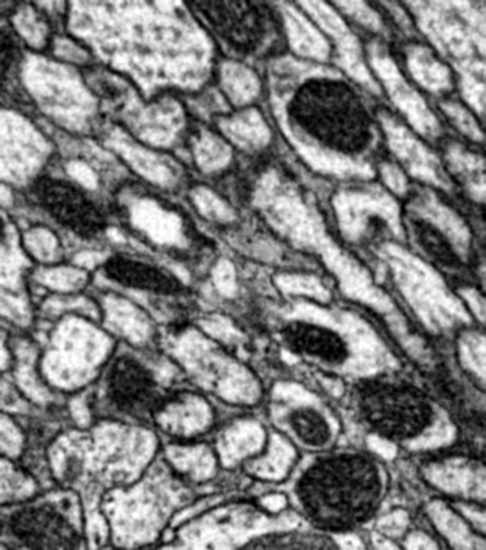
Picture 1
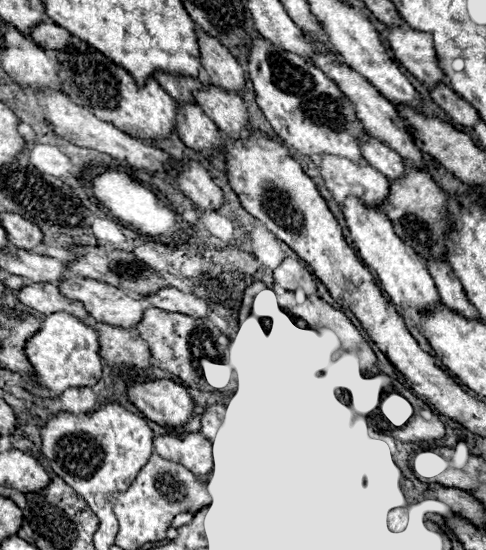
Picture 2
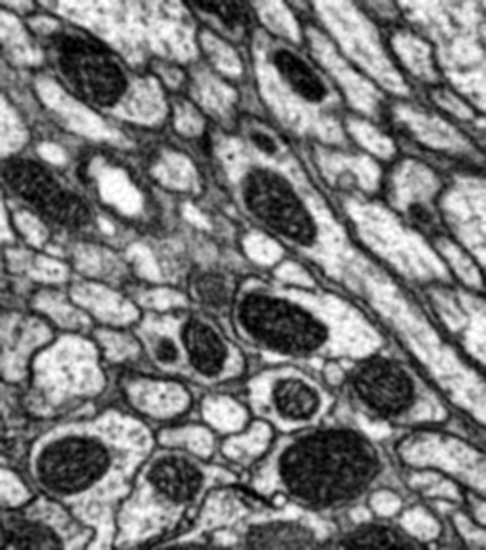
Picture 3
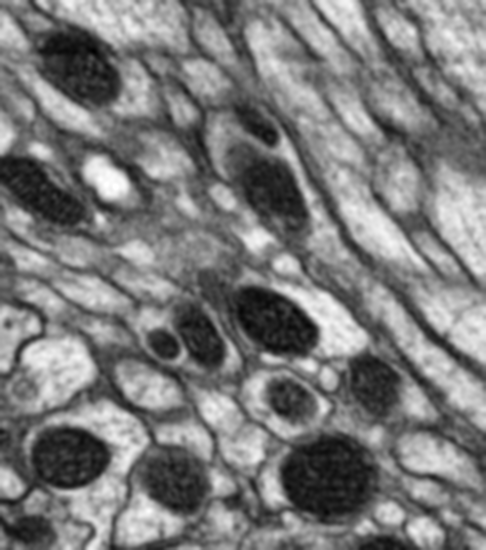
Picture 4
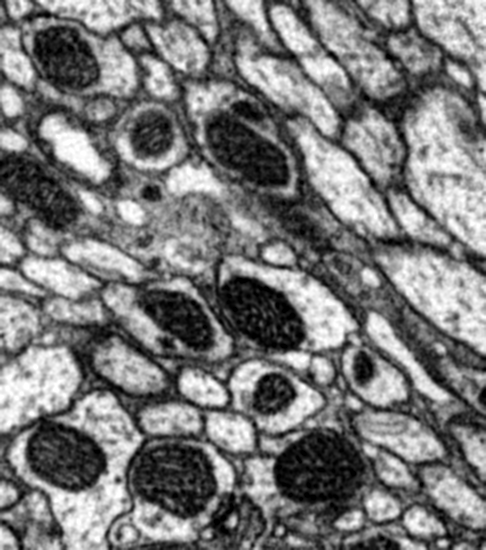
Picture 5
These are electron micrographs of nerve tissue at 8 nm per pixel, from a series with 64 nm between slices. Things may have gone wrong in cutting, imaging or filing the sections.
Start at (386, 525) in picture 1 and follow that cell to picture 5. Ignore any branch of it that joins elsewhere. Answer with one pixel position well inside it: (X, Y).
(381, 507)

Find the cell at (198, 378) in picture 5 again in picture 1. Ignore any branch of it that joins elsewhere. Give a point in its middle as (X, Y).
(238, 439)

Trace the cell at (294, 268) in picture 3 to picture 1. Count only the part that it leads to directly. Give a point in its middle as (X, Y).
(294, 284)

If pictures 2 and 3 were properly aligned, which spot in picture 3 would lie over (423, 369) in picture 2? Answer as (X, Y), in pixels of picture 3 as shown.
(445, 362)

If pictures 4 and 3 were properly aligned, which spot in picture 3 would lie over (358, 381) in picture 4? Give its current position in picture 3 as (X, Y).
(364, 377)

